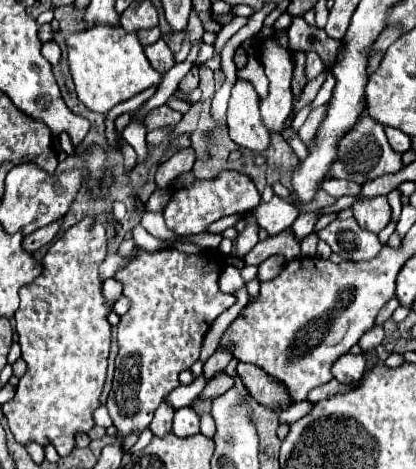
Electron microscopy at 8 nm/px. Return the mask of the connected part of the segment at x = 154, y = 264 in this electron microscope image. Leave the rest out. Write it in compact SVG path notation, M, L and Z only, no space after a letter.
M125 240L119 246L119 256L123 256L127 264L117 270L115 280L123 284L123 294L131 300L131 308L119 320L119 354L115 360L115 378L107 398L107 410L113 420L113 426L119 430L121 436L129 436L131 432L141 432L149 428L155 408L159 408L159 404L175 388L181 386L179 372L191 368L193 362L199 358L199 348L211 322L237 302L233 294L225 294L219 288L219 276L223 266L215 258L217 254L219 250L205 250L203 254L185 254L175 248L147 252L137 248L133 240Z

